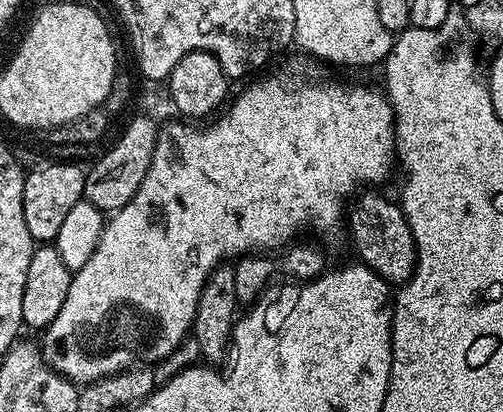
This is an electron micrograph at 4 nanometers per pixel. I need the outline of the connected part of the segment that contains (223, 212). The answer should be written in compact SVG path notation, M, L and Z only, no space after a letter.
M275 73L272 77L249 86L235 102L233 101L226 106L227 114L224 117L216 116L210 122L212 125L208 129L194 129L191 126L194 124L179 120L180 122L175 121L172 125L167 125L164 129L162 126L158 130L153 159L149 163L149 171L137 195L133 195L133 199L129 199L125 207L121 207L106 218L101 239L97 243L97 251L93 251L93 256L89 258L89 263L85 263L85 267L74 270L69 283L69 295L65 295L61 312L42 334L44 337L43 341L41 340L41 352L43 360L55 372L60 373L68 381L74 381L76 386L88 385L91 381L120 373L133 365L164 360L192 332L197 303L201 299L201 291L212 269L216 269L228 259L255 255L260 251L278 251L292 244L300 235L306 234L303 233L306 229L333 228L338 221L340 224L344 220L345 206L360 190L364 187L379 187L379 184L390 175L391 168L396 168L395 113L382 88L370 89L367 85L338 85L335 81L310 81L299 73Z

